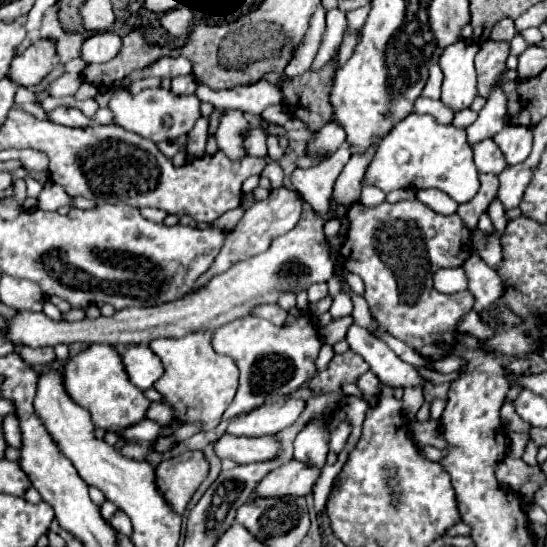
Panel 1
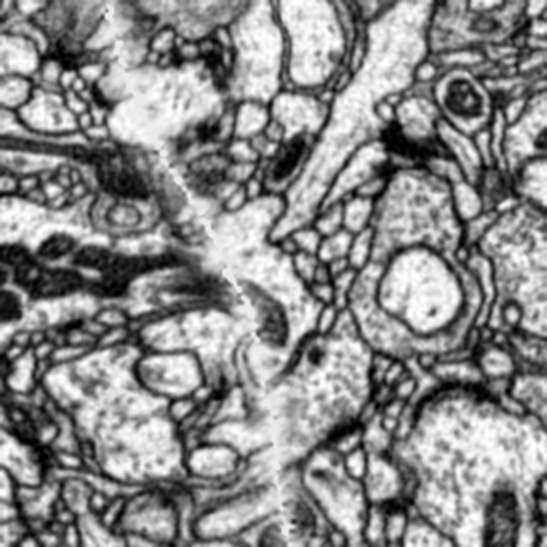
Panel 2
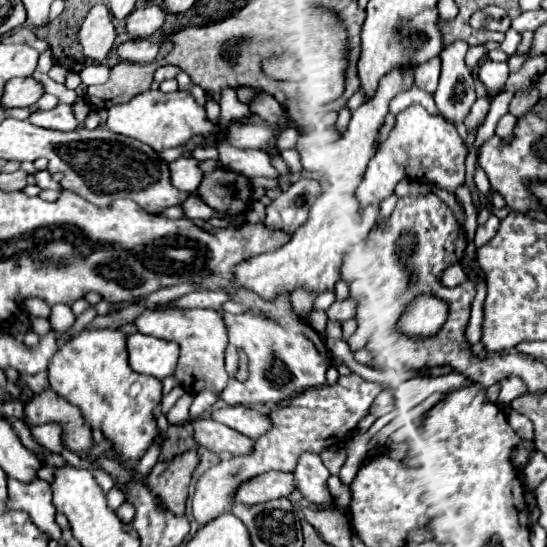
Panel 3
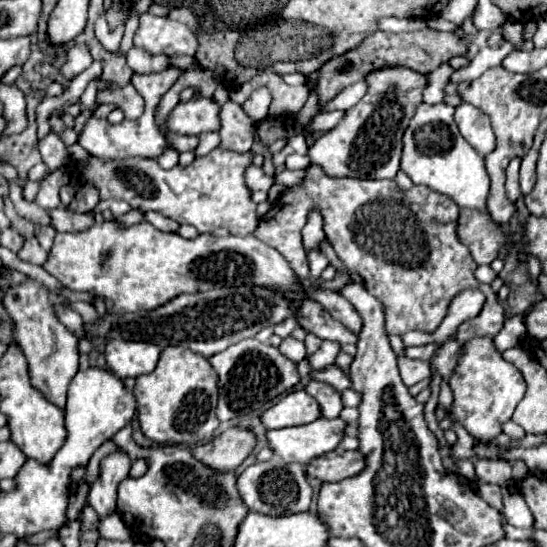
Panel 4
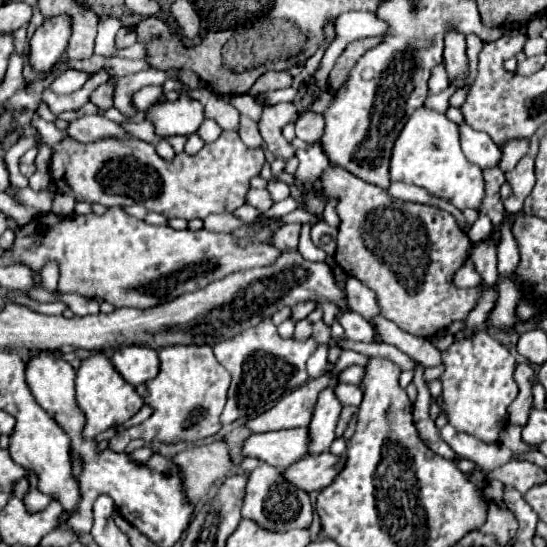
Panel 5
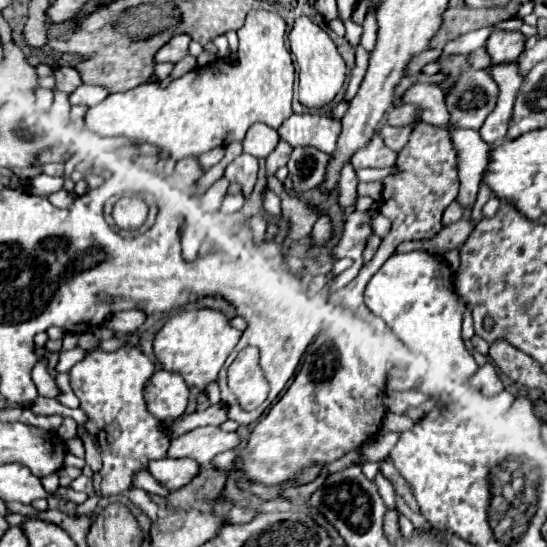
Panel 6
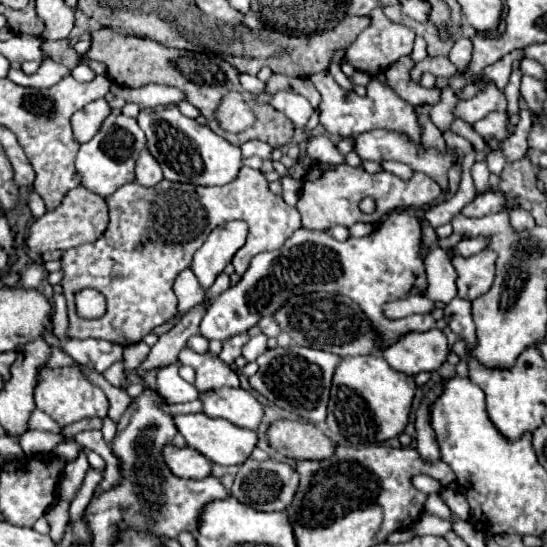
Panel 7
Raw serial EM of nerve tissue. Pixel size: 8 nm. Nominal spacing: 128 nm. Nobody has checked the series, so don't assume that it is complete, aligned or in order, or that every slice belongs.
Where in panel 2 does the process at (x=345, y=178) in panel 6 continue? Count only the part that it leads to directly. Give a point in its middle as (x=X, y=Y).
(x=362, y=169)

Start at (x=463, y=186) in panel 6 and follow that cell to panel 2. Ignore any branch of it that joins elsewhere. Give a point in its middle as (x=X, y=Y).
(x=464, y=149)

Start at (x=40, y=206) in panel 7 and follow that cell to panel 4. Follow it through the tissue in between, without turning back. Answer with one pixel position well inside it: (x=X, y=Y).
(x=513, y=189)

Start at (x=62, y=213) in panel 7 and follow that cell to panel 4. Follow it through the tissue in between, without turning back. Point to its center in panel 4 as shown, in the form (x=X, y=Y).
(x=484, y=238)

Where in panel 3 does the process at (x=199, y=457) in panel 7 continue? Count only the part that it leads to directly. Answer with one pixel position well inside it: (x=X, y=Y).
(x=276, y=485)

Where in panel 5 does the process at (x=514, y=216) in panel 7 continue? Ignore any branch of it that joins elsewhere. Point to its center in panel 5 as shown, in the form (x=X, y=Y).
(x=50, y=274)

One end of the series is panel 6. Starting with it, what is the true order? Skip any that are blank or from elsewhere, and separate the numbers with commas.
6, 2, 3, 1, 5, 4, 7

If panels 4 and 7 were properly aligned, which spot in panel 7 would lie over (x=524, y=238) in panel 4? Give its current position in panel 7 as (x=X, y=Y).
(x=27, y=237)

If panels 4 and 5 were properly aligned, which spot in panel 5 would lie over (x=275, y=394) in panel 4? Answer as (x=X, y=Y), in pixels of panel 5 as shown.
(x=279, y=393)

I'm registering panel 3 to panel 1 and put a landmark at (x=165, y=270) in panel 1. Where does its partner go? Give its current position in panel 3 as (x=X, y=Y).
(x=166, y=261)

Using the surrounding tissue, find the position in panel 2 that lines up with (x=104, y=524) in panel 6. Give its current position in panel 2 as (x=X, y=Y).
(x=110, y=530)

